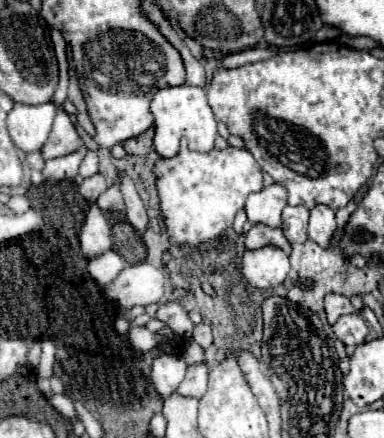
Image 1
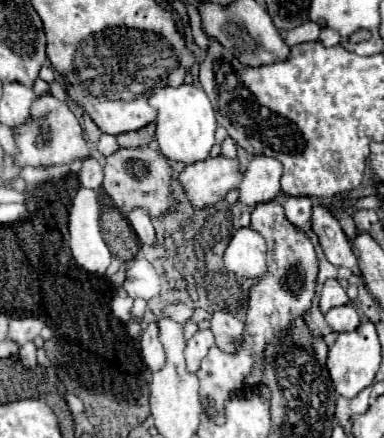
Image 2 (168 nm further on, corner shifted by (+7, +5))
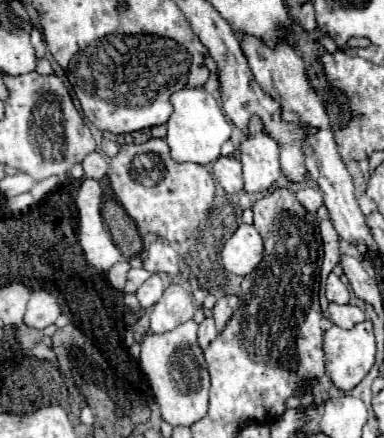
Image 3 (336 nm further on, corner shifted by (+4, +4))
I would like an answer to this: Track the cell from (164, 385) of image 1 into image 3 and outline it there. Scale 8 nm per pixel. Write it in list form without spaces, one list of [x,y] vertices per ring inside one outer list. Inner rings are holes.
[[[170,284],[150,314],[150,330],[156,334],[172,330],[178,324],[190,320],[194,310],[196,306],[192,294],[186,292],[180,284]]]

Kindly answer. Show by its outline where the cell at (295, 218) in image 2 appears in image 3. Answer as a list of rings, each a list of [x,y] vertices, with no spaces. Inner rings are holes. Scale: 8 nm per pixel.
[[[302,188],[302,190],[296,192],[296,198],[312,214],[316,214],[316,210],[324,204],[324,198],[322,198],[322,194],[320,194],[318,188]]]

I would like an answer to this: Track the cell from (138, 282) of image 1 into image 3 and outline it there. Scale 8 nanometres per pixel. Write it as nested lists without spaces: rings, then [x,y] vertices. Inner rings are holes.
[[[152,274],[152,276],[136,290],[136,298],[138,298],[140,306],[148,310],[148,308],[152,308],[152,306],[160,300],[162,292],[164,292],[164,282],[162,282],[162,278],[160,278],[158,274]]]

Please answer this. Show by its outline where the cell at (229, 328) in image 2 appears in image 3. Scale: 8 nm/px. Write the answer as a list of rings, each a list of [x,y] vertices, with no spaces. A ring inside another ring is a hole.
[[[226,294],[226,296],[218,298],[218,302],[216,302],[214,310],[212,310],[212,316],[214,316],[214,320],[216,320],[216,328],[218,328],[218,330],[222,330],[222,328],[226,326],[226,322],[228,322],[230,316],[236,312],[236,308],[238,308],[238,296]]]

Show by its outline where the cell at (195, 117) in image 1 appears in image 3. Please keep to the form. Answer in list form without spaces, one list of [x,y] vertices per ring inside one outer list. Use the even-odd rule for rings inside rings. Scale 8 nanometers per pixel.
[[[186,88],[178,90],[170,98],[174,114],[168,120],[168,146],[176,162],[194,162],[194,164],[212,164],[220,158],[222,144],[230,138],[232,122],[224,116],[216,98],[204,88]]]

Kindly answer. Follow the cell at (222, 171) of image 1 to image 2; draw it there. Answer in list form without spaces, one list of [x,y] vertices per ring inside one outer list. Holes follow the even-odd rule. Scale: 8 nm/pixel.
[[[223,155],[185,165],[185,169],[177,175],[189,203],[195,209],[215,207],[227,197],[227,191],[239,187],[241,177],[243,171],[239,167],[239,159],[227,159]]]

